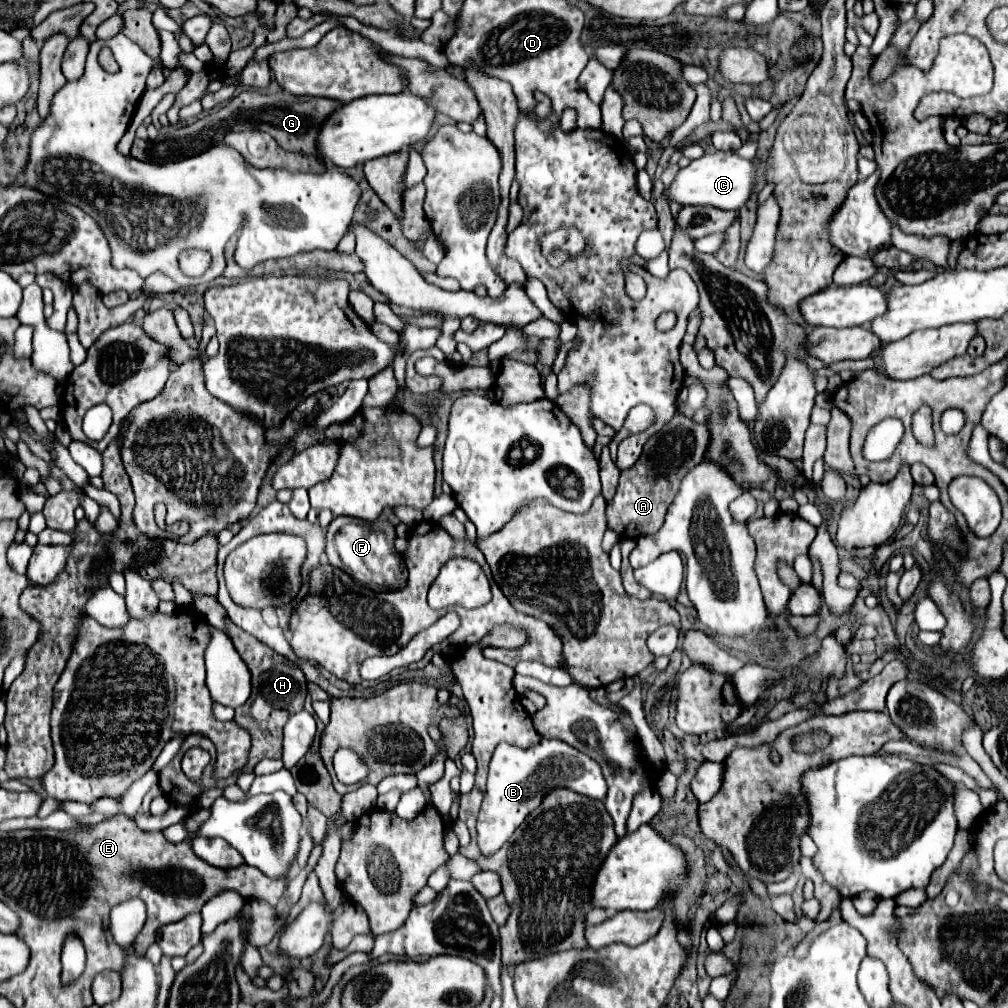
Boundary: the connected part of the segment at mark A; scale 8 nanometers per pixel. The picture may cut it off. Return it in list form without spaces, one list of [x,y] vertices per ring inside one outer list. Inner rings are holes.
[[[687,418],[685,444],[679,438],[679,432],[677,428],[673,428],[673,424],[667,424],[665,428],[661,428],[645,444],[639,460],[631,468],[621,472],[617,494],[607,504],[607,524],[617,532],[619,538],[641,538],[641,536],[659,532],[659,528],[665,522],[665,512],[673,502],[673,496],[679,488],[681,478],[693,464],[705,458],[705,452],[709,448],[709,436],[711,436],[711,430],[707,424],[697,426],[693,424],[693,420]]]

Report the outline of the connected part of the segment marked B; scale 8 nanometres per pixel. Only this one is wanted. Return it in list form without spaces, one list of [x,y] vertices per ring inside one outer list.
[[[543,738],[539,744],[527,750],[505,742],[499,744],[489,764],[487,792],[477,818],[477,840],[481,852],[491,856],[503,844],[507,844],[529,812],[535,810],[555,788],[567,788],[595,800],[603,800],[607,794],[607,784],[599,764],[595,764],[595,760],[591,760],[587,754],[571,748],[569,744],[563,744],[561,740]]]

